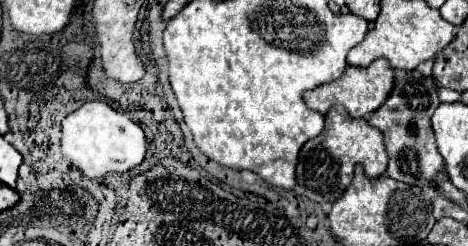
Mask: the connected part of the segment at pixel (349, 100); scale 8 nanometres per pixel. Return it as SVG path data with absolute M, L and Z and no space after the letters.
M377 59L365 69L347 65L341 79L327 83L327 85L319 85L313 91L305 91L303 101L319 113L327 113L333 105L343 105L349 111L349 115L357 119L357 117L365 117L365 115L373 113L377 109L377 105L381 105L381 101L385 101L391 87L393 87L393 69L389 67L389 63L385 59Z

